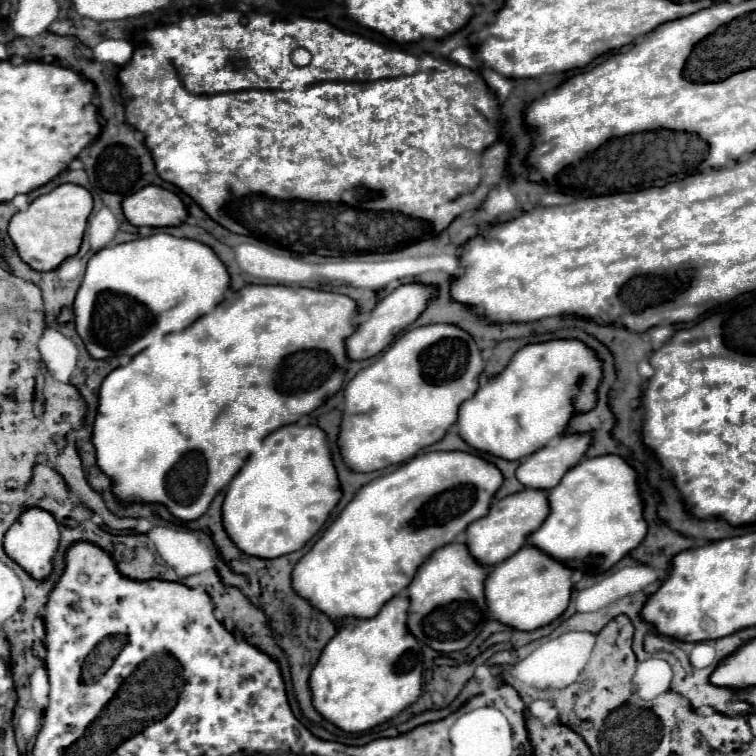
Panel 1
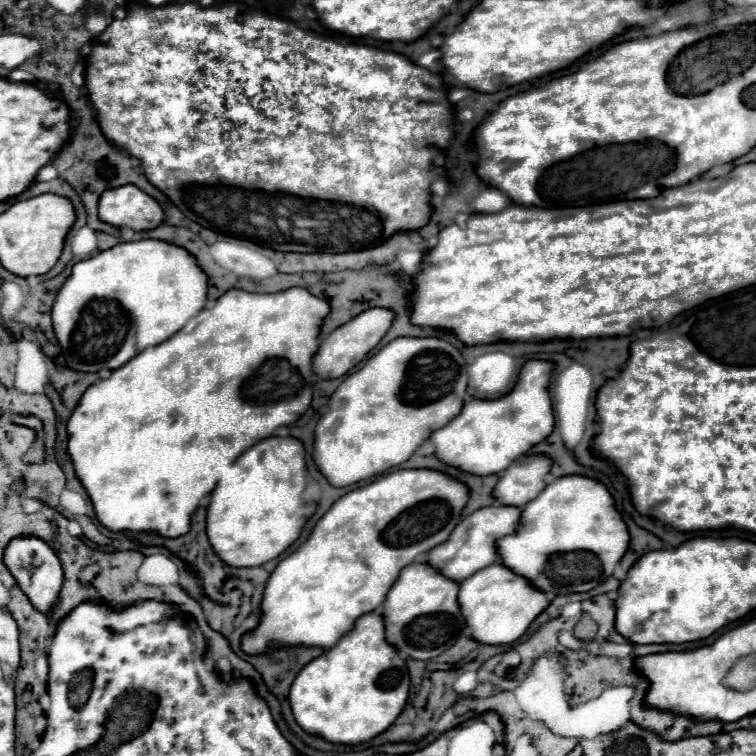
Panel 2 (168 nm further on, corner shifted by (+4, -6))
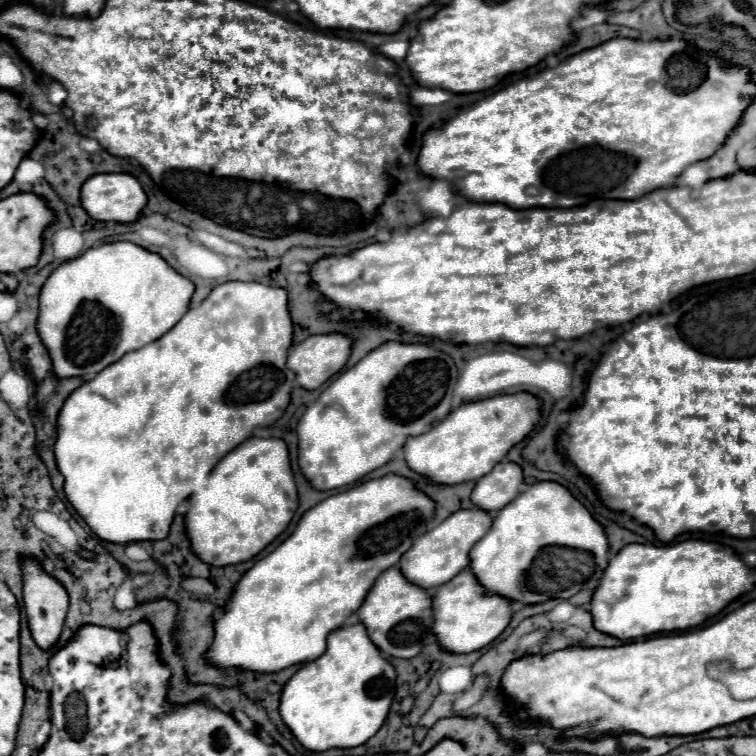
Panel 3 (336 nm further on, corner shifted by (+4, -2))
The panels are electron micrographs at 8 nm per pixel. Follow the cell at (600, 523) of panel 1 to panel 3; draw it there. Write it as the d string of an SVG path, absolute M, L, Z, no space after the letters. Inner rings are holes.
M542 481L542 483L530 485L530 489L520 493L512 503L508 503L504 509L500 509L494 515L488 533L472 547L468 557L470 557L470 565L468 565L470 571L476 575L478 583L486 589L488 595L500 595L512 603L534 605L534 603L544 603L556 597L560 599L572 597L572 593L568 595L568 587L580 587L590 575L594 575L596 571L594 561L600 569L606 567L608 541L602 525L592 519L592 515L584 509L584 505L580 505L570 495L568 489L552 481ZM542 551L544 553L564 551L564 555L568 555L566 559L582 557L582 561L578 559L576 563L582 567L582 569L576 567L576 575L584 573L584 579L580 577L576 581L568 581L566 585L566 581L560 581L556 577L560 569L556 569L556 563L548 559L552 555L540 555ZM590 553L594 555L594 559ZM546 595L550 599L544 599Z

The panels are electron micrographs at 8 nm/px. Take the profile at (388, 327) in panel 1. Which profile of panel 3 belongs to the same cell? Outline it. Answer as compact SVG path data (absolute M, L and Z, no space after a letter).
M312 335L306 337L300 345L294 345L288 353L288 367L296 373L296 381L302 389L318 389L332 375L336 375L348 361L352 349L352 341L346 335Z

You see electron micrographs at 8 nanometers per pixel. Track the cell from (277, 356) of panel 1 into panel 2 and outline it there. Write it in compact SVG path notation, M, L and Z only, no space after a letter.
M292 287L280 293L248 293L240 289L226 291L214 307L202 309L196 317L192 317L174 337L166 339L160 345L146 347L136 357L132 357L124 367L112 371L108 379L102 379L86 389L72 417L68 419L68 453L74 461L74 469L82 485L86 487L92 505L96 509L98 521L112 531L156 531L162 537L180 537L190 531L190 521L200 501L210 495L220 481L222 467L232 463L240 453L248 447L256 445L260 439L270 437L278 427L292 425L298 421L312 403L314 389L314 371L312 371L312 355L316 355L320 347L320 327L324 319L330 315L330 303L326 299L314 297L310 291Z

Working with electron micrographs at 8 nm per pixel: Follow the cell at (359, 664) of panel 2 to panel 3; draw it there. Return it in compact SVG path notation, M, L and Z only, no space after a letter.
M360 623L336 629L326 639L326 651L298 669L292 679L284 685L280 697L280 717L298 743L310 751L326 751L326 749L350 749L366 743L384 723L390 703L394 699L396 671L394 667L380 655L378 647L368 639L364 627Z

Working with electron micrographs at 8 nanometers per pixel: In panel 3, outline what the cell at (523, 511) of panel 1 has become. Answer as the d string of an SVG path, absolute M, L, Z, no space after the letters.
M480 509L452 513L432 531L426 531L424 535L418 535L414 539L412 547L400 557L400 573L410 583L426 591L440 587L442 583L448 583L448 579L456 577L462 569L468 567L468 551L474 547L474 543L478 543L486 535L490 523L492 523L490 515Z

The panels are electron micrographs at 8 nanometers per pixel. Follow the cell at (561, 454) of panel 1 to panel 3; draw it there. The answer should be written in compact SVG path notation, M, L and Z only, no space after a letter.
M504 459L488 475L476 481L470 499L482 511L500 511L500 507L506 507L520 493L520 485L522 469Z

